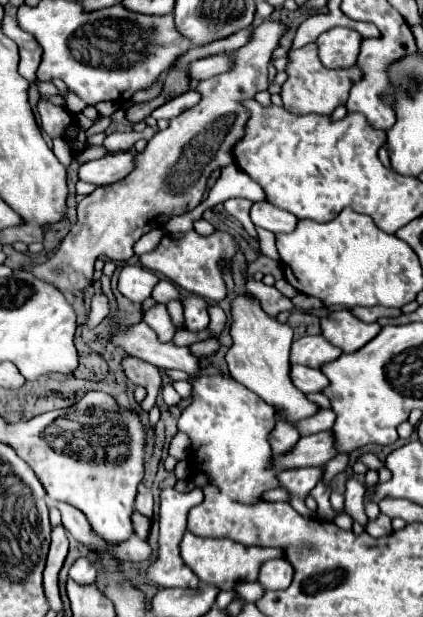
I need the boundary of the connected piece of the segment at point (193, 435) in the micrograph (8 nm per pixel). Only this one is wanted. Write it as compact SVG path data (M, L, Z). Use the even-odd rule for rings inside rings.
M197 377L191 385L193 403L179 419L179 431L191 439L191 469L209 473L211 483L221 489L221 495L233 501L259 501L263 491L277 487L275 471L271 469L273 453L267 443L267 435L275 425L275 411L231 377Z

